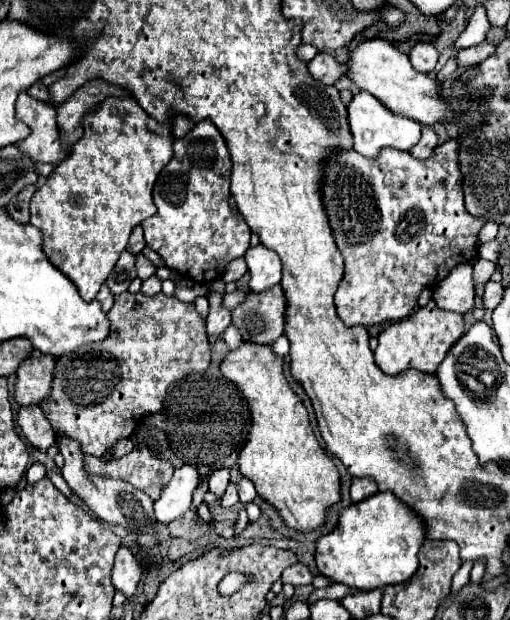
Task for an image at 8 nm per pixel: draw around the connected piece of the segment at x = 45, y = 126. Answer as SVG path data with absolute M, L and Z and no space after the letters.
M21 92L17 98L17 118L31 128L31 134L19 142L19 148L35 162L59 164L69 156L71 150L63 148L57 128L57 110L51 104Z

